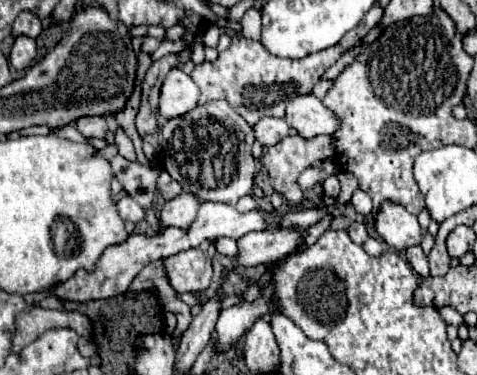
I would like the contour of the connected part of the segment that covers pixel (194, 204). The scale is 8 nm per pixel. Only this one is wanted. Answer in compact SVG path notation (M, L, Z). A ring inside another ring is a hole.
M190 193L178 195L178 199L166 201L162 211L160 211L160 227L178 227L178 229L188 229L198 215L198 201Z

